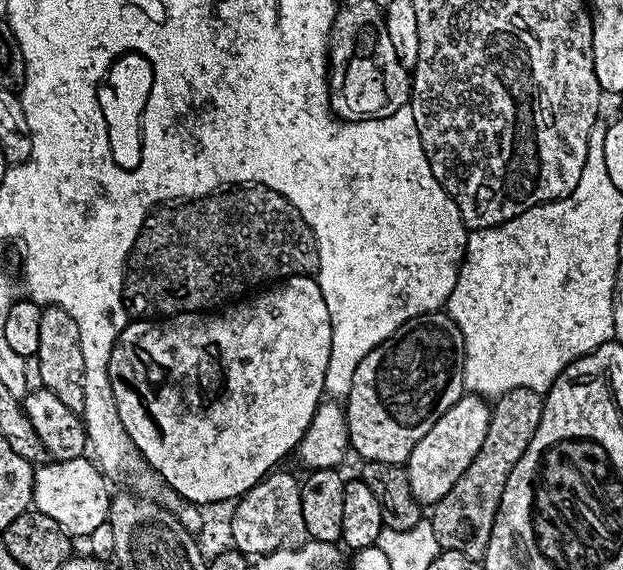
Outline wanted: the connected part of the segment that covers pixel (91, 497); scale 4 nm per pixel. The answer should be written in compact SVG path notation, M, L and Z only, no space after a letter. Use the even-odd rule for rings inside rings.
M77 456L71 460L55 460L53 462L39 463L34 470L34 499L33 507L39 512L48 514L53 518L71 538L90 536L98 527L107 523L110 514L112 491L108 485L107 477L93 459L86 456Z

